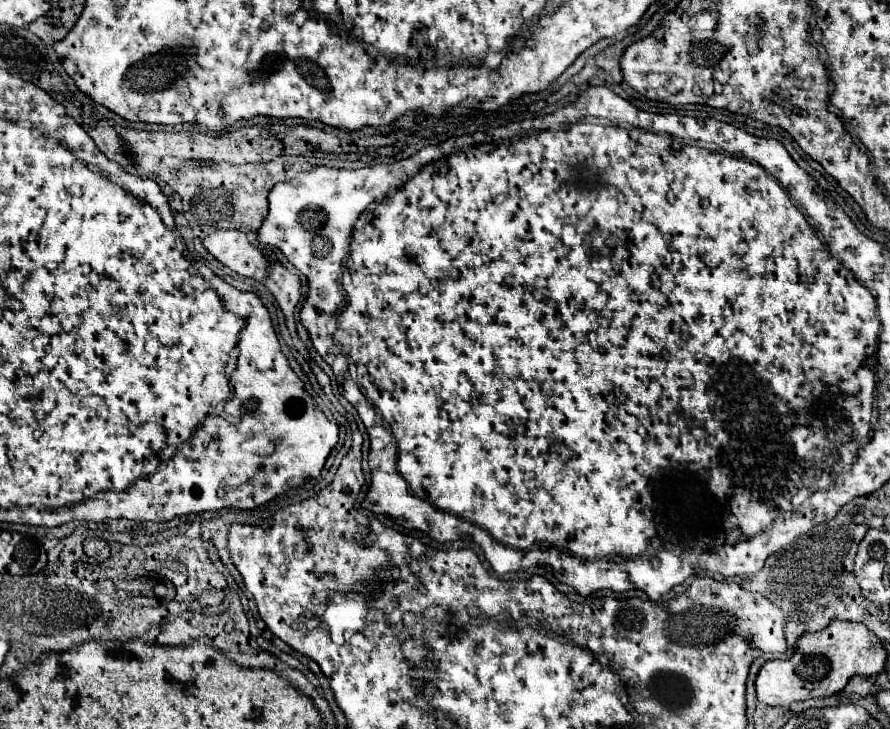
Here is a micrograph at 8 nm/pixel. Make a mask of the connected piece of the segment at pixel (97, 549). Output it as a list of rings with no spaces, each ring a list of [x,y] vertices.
[[[85,539],[83,549],[95,561],[105,561],[109,557],[109,543],[103,539]]]

